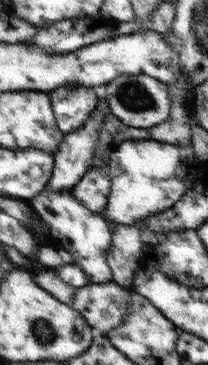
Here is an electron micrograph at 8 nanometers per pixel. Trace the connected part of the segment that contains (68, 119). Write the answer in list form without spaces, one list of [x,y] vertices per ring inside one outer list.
[[[78,86],[57,87],[51,90],[52,110],[56,123],[63,135],[83,127],[89,116],[95,111],[101,90],[94,87]]]

